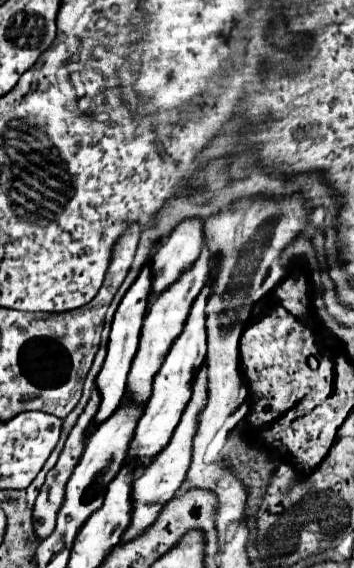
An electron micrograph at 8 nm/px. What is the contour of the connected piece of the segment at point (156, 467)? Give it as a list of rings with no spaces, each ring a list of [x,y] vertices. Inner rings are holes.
[[[202,367],[198,371],[198,377],[196,377],[196,383],[194,383],[194,389],[192,389],[192,399],[168,443],[168,447],[156,455],[156,459],[152,459],[150,467],[142,469],[136,479],[132,481],[132,519],[130,519],[130,525],[128,529],[124,531],[120,543],[128,543],[136,537],[140,537],[158,517],[160,509],[164,507],[164,503],[168,503],[168,499],[174,497],[174,493],[180,489],[182,481],[184,481],[184,475],[190,467],[190,457],[192,457],[192,435],[196,431],[196,415],[200,413],[200,407],[204,407],[204,399],[208,399],[208,393],[206,393],[206,367]]]

